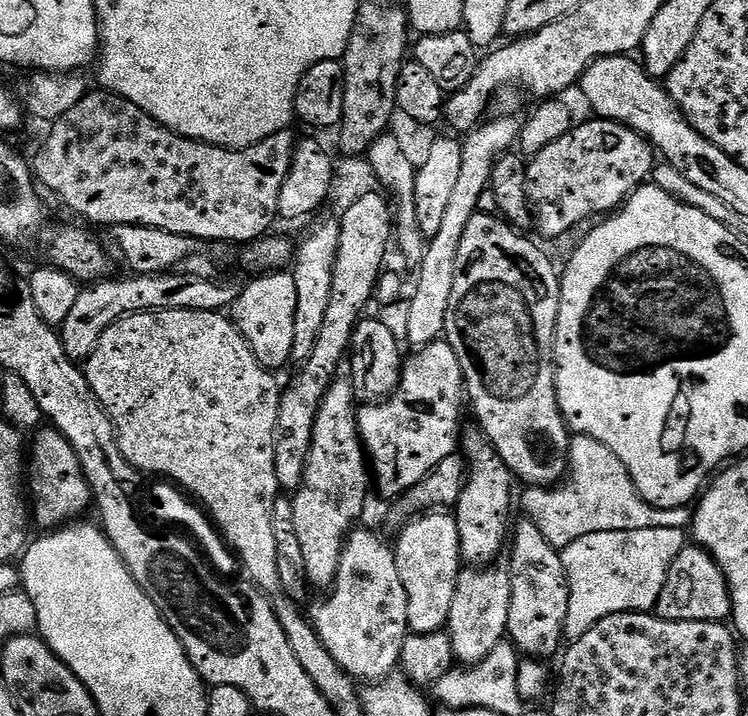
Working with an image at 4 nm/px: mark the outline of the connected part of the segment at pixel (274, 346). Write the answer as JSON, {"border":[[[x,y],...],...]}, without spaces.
{"border":[[[276,270],[271,274],[260,275],[264,276],[239,289],[236,301],[230,305],[230,319],[261,367],[277,370],[284,363],[289,363],[292,357],[294,310],[298,310],[298,290],[294,290],[291,271]]]}

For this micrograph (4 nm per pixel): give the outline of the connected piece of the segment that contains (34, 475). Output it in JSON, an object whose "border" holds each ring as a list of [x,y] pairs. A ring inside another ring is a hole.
{"border":[[[51,426],[39,429],[30,440],[30,451],[26,456],[26,488],[30,496],[30,516],[40,530],[55,530],[75,521],[93,503],[88,479],[66,438]],[[36,436],[36,437],[34,437]],[[32,446],[32,448],[31,448]],[[32,450],[32,453],[31,453]]]}

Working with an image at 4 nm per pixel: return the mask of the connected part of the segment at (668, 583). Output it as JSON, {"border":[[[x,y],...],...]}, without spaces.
{"border":[[[685,546],[668,568],[661,593],[657,596],[655,615],[670,622],[724,622],[729,619],[731,611],[728,585],[724,583],[724,577],[712,561],[711,555],[703,548]]]}

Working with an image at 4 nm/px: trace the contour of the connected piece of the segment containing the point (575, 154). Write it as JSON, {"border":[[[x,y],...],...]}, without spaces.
{"border":[[[591,119],[577,128],[576,125],[569,127],[562,138],[550,142],[550,146],[527,161],[528,203],[534,217],[535,231],[540,231],[544,236],[564,236],[575,224],[580,224],[591,216],[615,213],[651,177],[654,152],[643,136],[613,120]]]}

